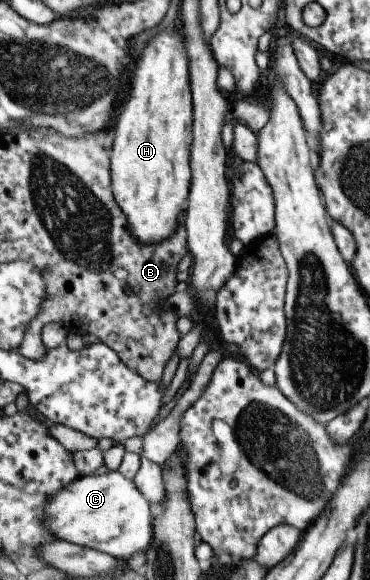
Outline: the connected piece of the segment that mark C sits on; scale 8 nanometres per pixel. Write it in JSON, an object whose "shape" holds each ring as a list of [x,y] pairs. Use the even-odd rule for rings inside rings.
{"shape":[[[121,471],[81,477],[68,488],[61,489],[44,506],[57,539],[89,547],[121,560],[127,560],[137,552],[146,554],[152,545],[156,528],[155,508],[136,482],[121,474]]]}

